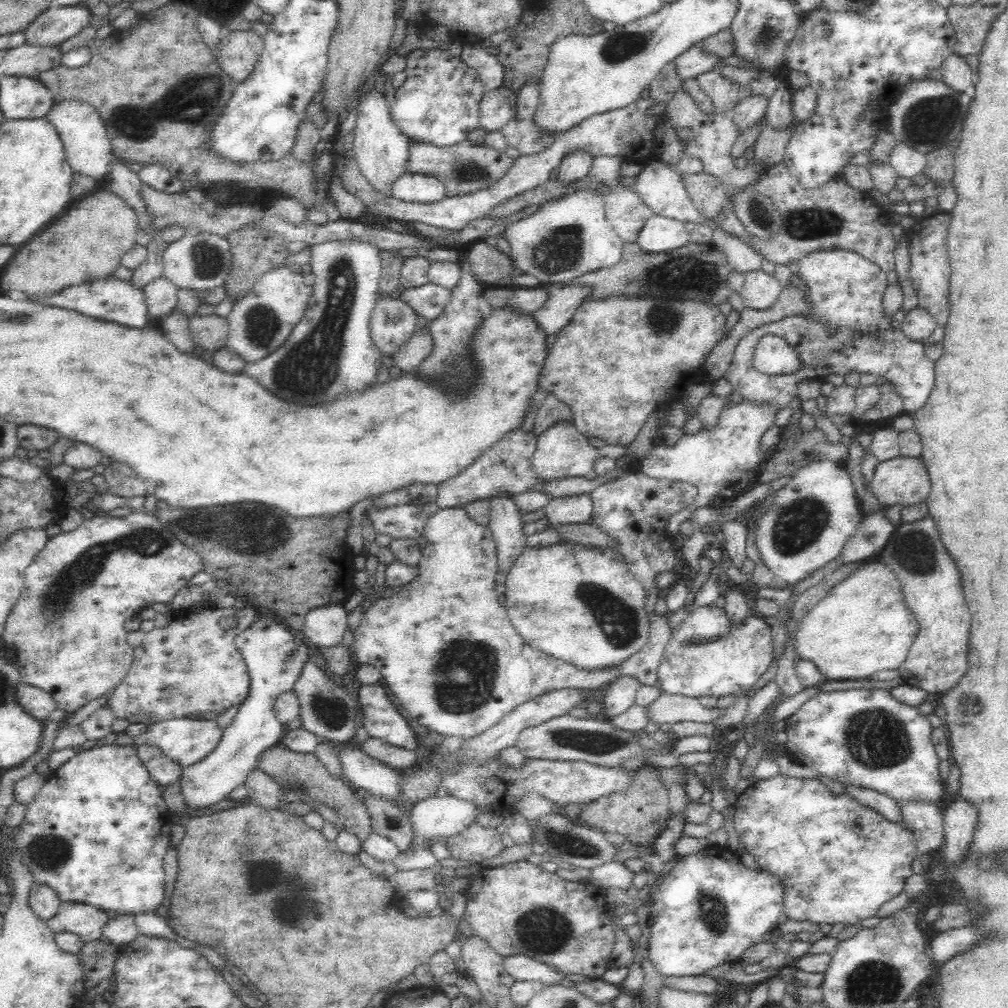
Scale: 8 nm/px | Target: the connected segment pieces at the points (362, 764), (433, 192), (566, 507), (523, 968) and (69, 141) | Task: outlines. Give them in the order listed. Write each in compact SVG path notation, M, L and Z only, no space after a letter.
M353 744L339 745L343 774L356 788L364 788L376 797L398 804L401 785L398 771L367 756Z
M406 172L391 186L391 194L408 203L436 204L448 198L444 183L431 174Z
M586 493L552 498L543 512L550 525L582 524L593 518L593 500Z
M517 954L503 957L503 968L515 981L534 980L548 985L560 984L567 973L530 958L526 954Z
M76 100L53 103L47 119L55 126L64 145L64 156L72 172L92 177L99 185L106 178L113 162L113 147L96 107Z

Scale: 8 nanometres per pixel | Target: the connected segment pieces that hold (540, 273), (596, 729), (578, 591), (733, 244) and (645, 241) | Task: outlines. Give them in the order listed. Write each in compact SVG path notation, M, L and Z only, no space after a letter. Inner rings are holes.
M590 186L564 196L566 197L553 199L540 205L534 214L507 226L501 235L510 244L517 269L523 274L535 276L540 281L540 285L568 283L588 272L615 266L621 260L625 243L613 231L613 227L606 219L604 196L592 190Z
M566 714L525 729L518 734L515 746L526 759L578 760L592 765L620 767L631 759L640 758L645 751L650 750L643 748L639 740L632 732L618 729L608 720L594 717L584 720Z
M560 540L558 544L550 544L550 546L527 546L520 553L520 556L515 560L510 572L507 574L505 596L506 602L504 608L507 610L508 618L526 644L582 670L595 671L598 669L615 669L624 661L627 661L635 652L642 649L650 639L649 615L646 611L646 603L644 603L646 602L648 594L646 594L644 586L642 586L640 581L628 570L624 561L621 562L620 559L614 559L611 551L601 549L600 547L568 542L567 540Z
M713 227L712 235L711 244L724 254L726 261L736 273L744 275L762 270L764 259L762 255L752 250L749 244L719 227Z
M653 215L640 230L637 244L646 252L669 252L692 243L691 232L676 220Z

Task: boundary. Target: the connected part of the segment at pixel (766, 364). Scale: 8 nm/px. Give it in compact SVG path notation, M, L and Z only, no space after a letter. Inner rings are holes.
M764 336L752 356L752 367L759 373L790 374L800 368L800 357L778 336Z

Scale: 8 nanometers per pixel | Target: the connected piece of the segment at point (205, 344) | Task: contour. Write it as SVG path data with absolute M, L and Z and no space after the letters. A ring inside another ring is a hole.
M194 315L188 320L191 338L196 346L208 351L217 351L227 345L229 331L227 317L211 315Z

